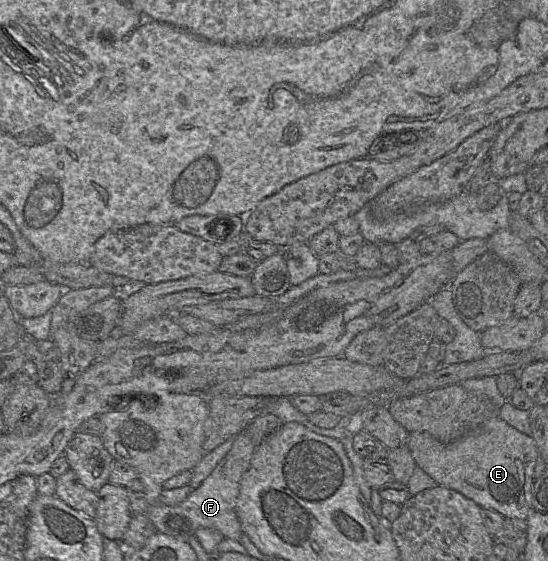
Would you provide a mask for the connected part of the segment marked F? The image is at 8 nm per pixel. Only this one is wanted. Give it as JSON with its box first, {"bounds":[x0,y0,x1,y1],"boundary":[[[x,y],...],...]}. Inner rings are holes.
{"bounds":[129,431,255,541],"boundary":[[[244,431],[240,432],[227,455],[217,464],[201,485],[192,490],[180,504],[167,506],[160,501],[151,504],[145,492],[129,491],[132,515],[146,515],[154,524],[157,532],[182,541],[188,541],[200,528],[216,529],[224,538],[239,541],[242,529],[236,514],[236,500],[241,478],[249,467],[254,451],[255,446],[250,437]]]}

